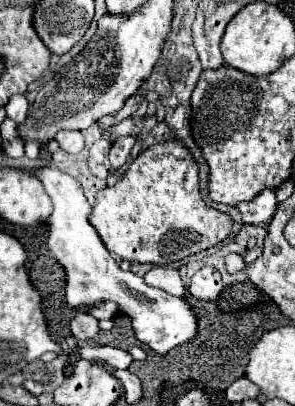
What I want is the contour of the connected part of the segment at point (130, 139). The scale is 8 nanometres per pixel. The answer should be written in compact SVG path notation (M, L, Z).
M122 136L122 138L118 138L118 140L112 144L110 154L108 154L108 160L110 160L110 164L112 164L112 170L118 170L118 168L122 168L122 166L126 164L134 142L136 142L134 136Z

